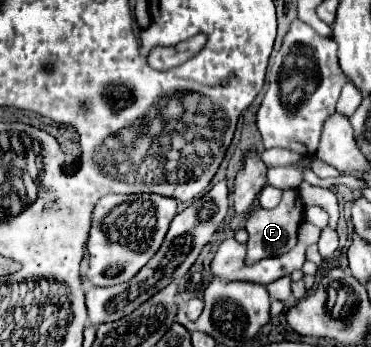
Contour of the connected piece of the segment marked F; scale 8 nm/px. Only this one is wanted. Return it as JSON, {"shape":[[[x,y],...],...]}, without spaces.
{"shape":[[[285,190],[279,206],[271,208],[271,210],[263,210],[257,208],[249,214],[247,220],[247,232],[249,232],[249,242],[247,242],[247,260],[249,262],[257,262],[259,258],[267,258],[267,256],[279,256],[287,250],[291,250],[297,242],[297,228],[303,220],[303,202],[299,196],[299,190]]]}

